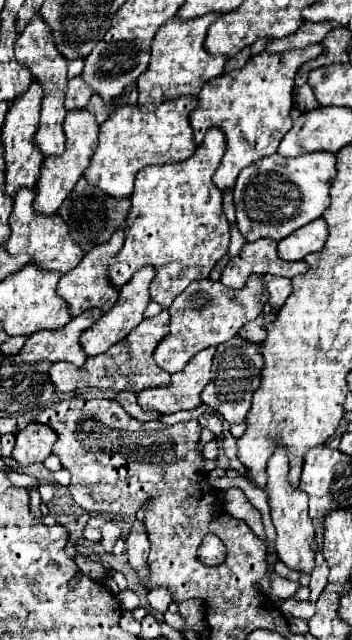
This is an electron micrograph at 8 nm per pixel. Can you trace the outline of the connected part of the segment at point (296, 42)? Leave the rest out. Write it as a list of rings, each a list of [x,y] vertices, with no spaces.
[[[303,22],[295,34],[285,36],[283,40],[271,40],[265,46],[265,52],[281,54],[281,52],[291,50],[291,48],[305,48],[309,44],[319,44],[331,28],[333,26],[329,22]]]

